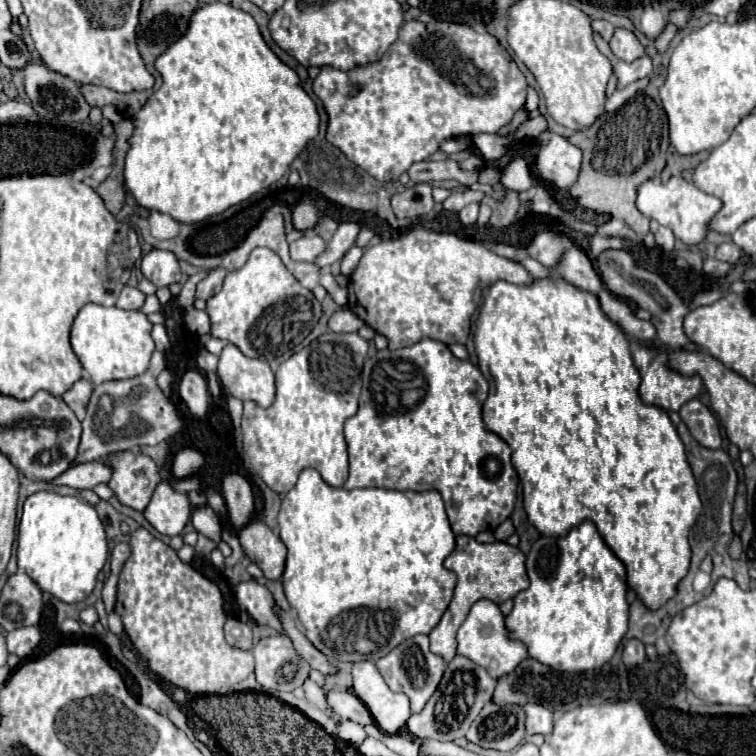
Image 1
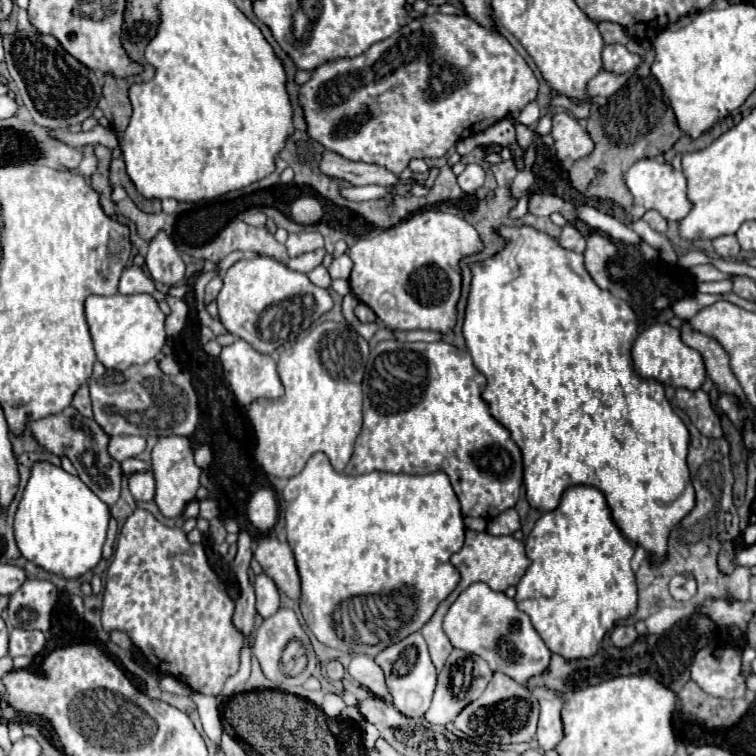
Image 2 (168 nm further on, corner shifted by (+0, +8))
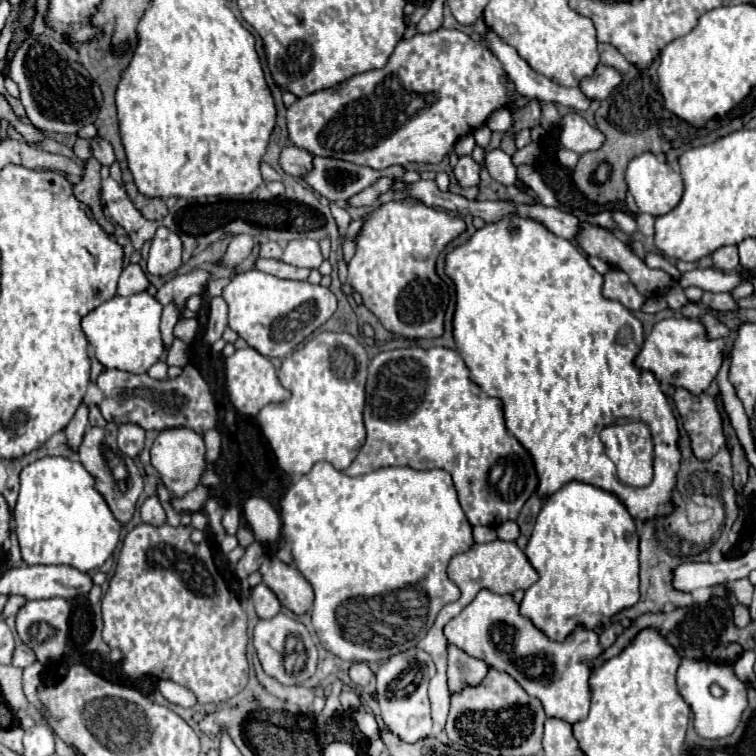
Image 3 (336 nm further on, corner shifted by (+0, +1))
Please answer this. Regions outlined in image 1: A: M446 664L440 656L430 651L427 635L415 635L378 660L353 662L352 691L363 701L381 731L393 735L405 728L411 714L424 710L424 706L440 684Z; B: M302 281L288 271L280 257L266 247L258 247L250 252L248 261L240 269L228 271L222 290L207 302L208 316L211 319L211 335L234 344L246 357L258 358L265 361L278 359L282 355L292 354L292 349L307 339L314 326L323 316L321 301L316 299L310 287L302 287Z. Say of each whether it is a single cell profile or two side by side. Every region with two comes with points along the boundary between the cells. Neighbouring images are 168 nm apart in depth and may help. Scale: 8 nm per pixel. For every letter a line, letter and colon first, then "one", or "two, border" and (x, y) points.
A: two, border (374, 661), (374, 666), (387, 686), (394, 691), (402, 692), (408, 698), (411, 713)
B: one

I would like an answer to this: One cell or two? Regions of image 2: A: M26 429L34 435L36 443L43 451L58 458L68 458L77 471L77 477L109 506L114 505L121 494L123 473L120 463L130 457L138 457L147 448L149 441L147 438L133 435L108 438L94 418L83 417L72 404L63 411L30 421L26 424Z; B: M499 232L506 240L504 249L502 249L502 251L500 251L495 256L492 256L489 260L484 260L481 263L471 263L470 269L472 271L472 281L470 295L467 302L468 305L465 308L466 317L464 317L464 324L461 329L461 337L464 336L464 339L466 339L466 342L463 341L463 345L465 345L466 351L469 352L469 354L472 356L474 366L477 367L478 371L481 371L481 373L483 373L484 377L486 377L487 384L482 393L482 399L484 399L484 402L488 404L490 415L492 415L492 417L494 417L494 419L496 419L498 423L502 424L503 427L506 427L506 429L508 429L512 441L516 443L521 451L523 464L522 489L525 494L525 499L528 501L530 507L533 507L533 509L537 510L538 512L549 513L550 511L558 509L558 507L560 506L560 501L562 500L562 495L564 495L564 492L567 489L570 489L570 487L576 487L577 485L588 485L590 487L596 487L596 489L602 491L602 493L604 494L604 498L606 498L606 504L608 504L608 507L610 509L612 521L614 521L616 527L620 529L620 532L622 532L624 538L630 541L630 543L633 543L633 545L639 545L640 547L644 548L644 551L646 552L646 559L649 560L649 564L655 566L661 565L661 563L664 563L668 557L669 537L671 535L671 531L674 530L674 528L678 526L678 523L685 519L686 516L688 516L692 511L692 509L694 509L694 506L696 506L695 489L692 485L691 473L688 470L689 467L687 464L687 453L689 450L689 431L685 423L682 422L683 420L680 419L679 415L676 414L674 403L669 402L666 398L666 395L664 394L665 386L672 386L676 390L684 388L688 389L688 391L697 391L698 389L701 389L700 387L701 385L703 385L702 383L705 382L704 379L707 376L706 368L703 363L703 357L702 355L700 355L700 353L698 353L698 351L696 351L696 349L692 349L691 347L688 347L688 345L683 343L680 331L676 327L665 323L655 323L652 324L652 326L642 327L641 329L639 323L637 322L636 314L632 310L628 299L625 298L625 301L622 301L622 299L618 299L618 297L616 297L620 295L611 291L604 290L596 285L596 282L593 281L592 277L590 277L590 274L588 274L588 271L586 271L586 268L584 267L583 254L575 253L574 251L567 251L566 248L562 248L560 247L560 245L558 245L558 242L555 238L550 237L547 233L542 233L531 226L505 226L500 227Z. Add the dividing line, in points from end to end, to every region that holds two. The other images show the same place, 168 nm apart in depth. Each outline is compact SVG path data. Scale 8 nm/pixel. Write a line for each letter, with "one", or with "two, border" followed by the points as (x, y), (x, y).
A: two, border (109, 438), (106, 452), (110, 457), (120, 462)
B: two, border (640, 328), (631, 346), (630, 354), (633, 369), (642, 378), (654, 379), (664, 386)

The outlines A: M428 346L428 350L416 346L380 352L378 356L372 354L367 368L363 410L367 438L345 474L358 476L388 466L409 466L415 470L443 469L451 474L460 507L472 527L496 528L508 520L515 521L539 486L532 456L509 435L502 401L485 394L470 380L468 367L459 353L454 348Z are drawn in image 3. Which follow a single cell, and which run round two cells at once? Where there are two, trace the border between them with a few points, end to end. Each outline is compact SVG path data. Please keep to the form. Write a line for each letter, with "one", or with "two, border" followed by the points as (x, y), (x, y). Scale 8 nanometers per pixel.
A: one

